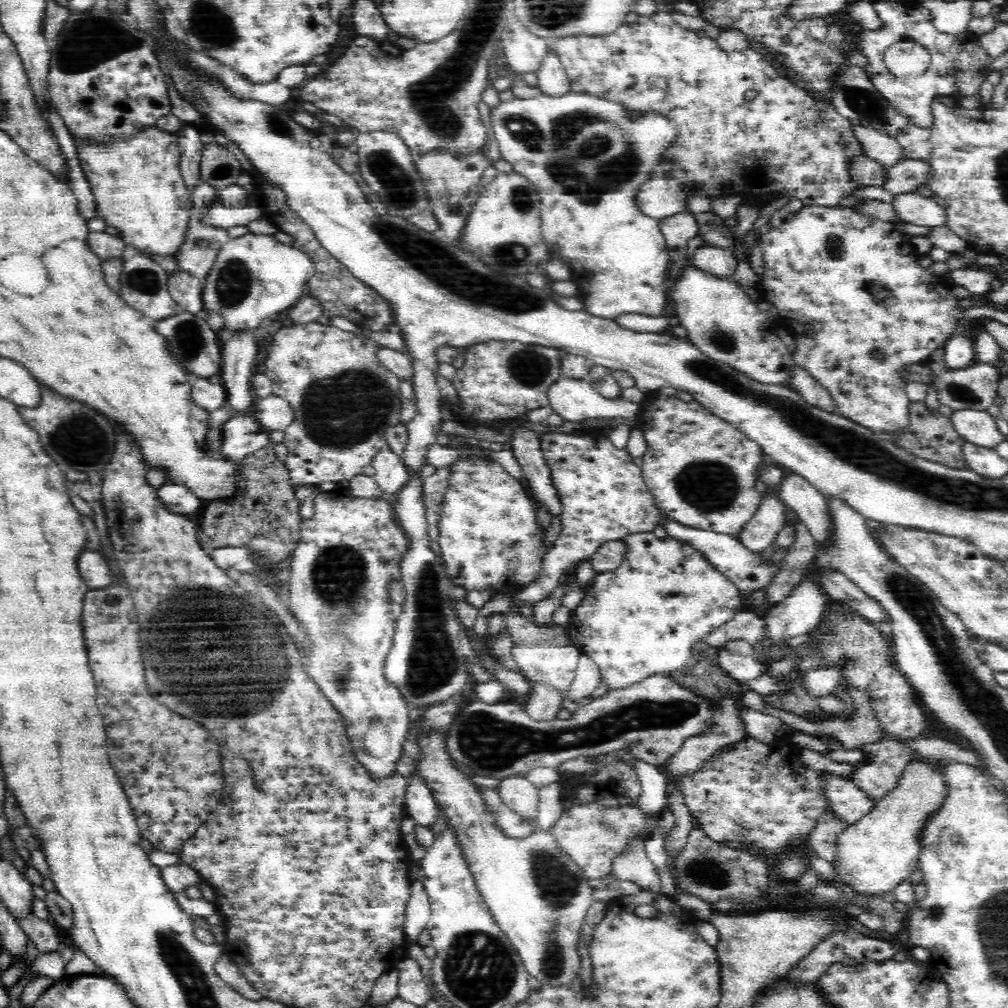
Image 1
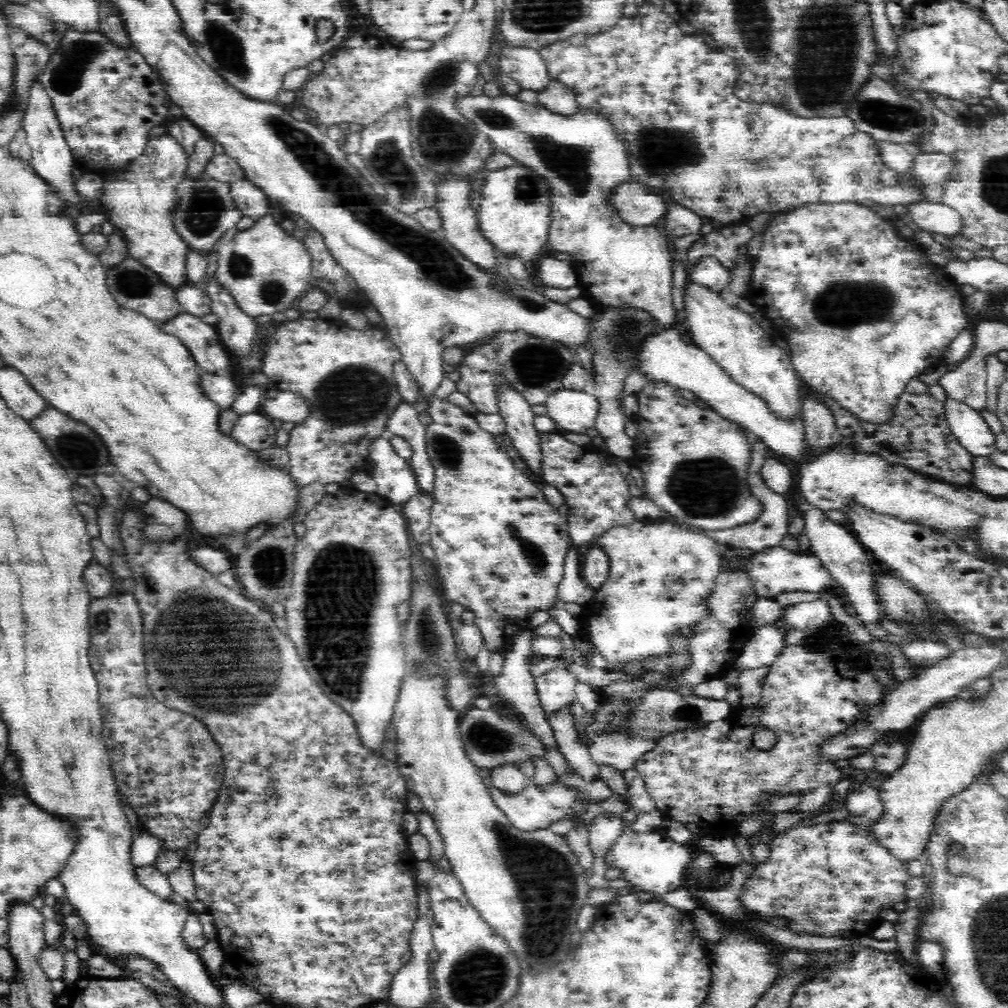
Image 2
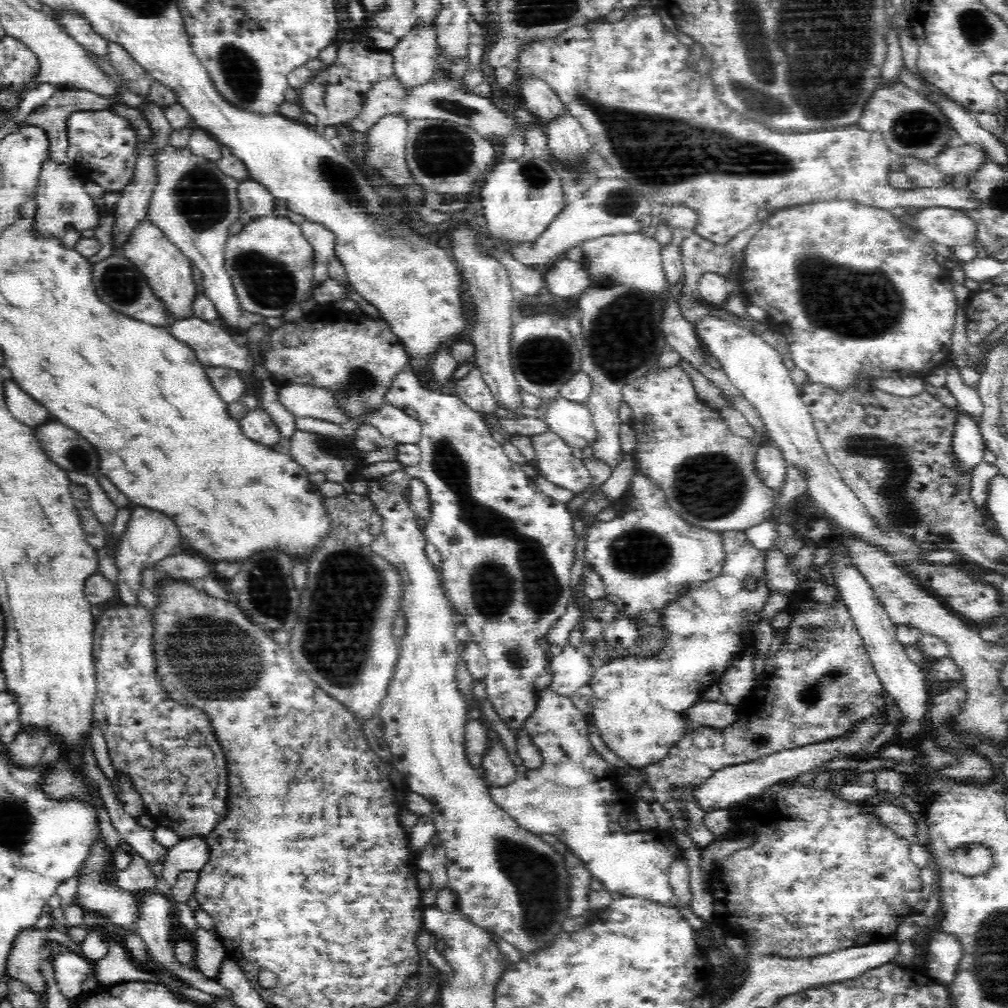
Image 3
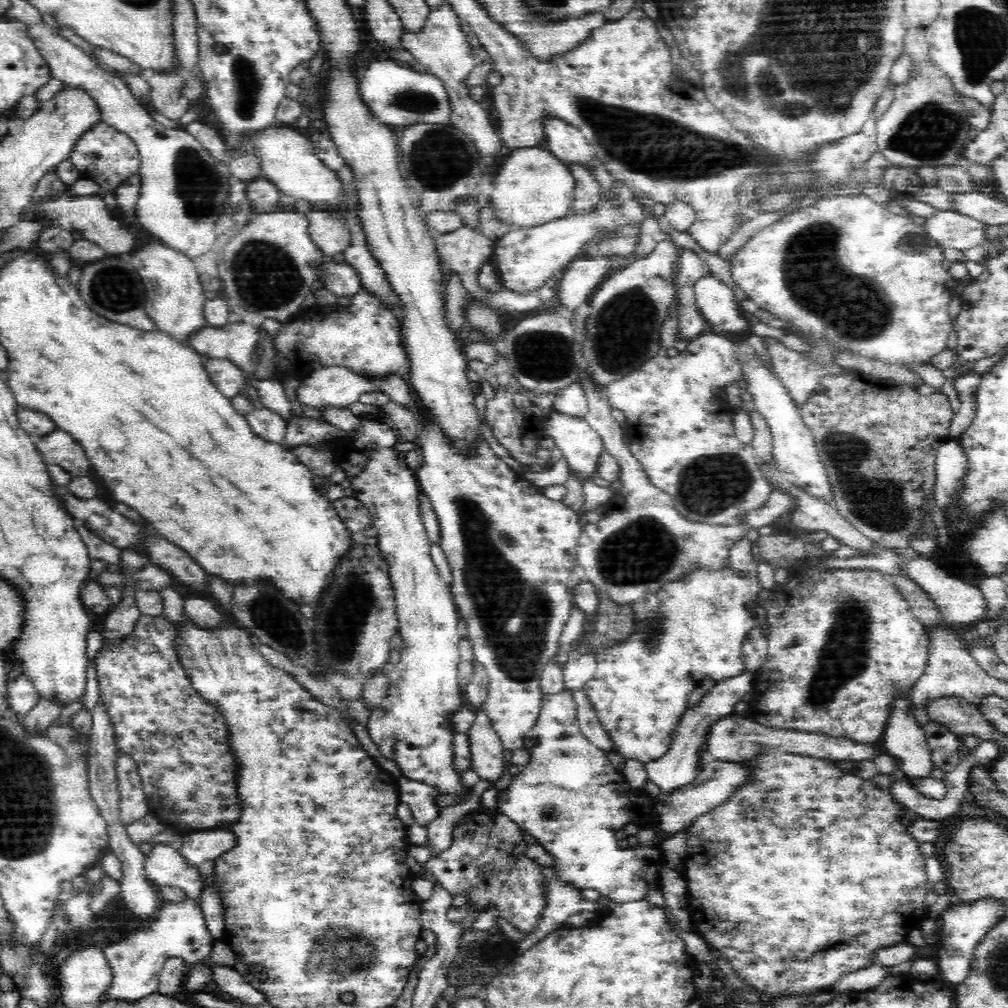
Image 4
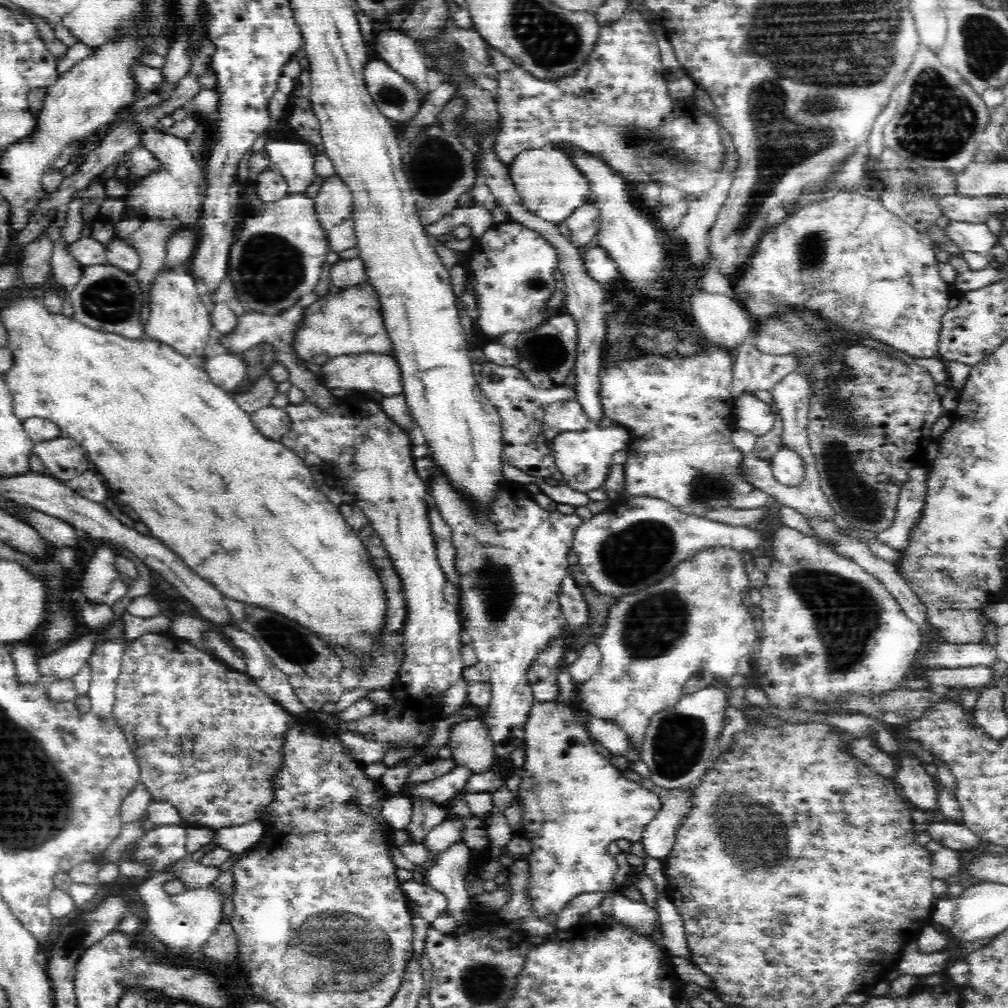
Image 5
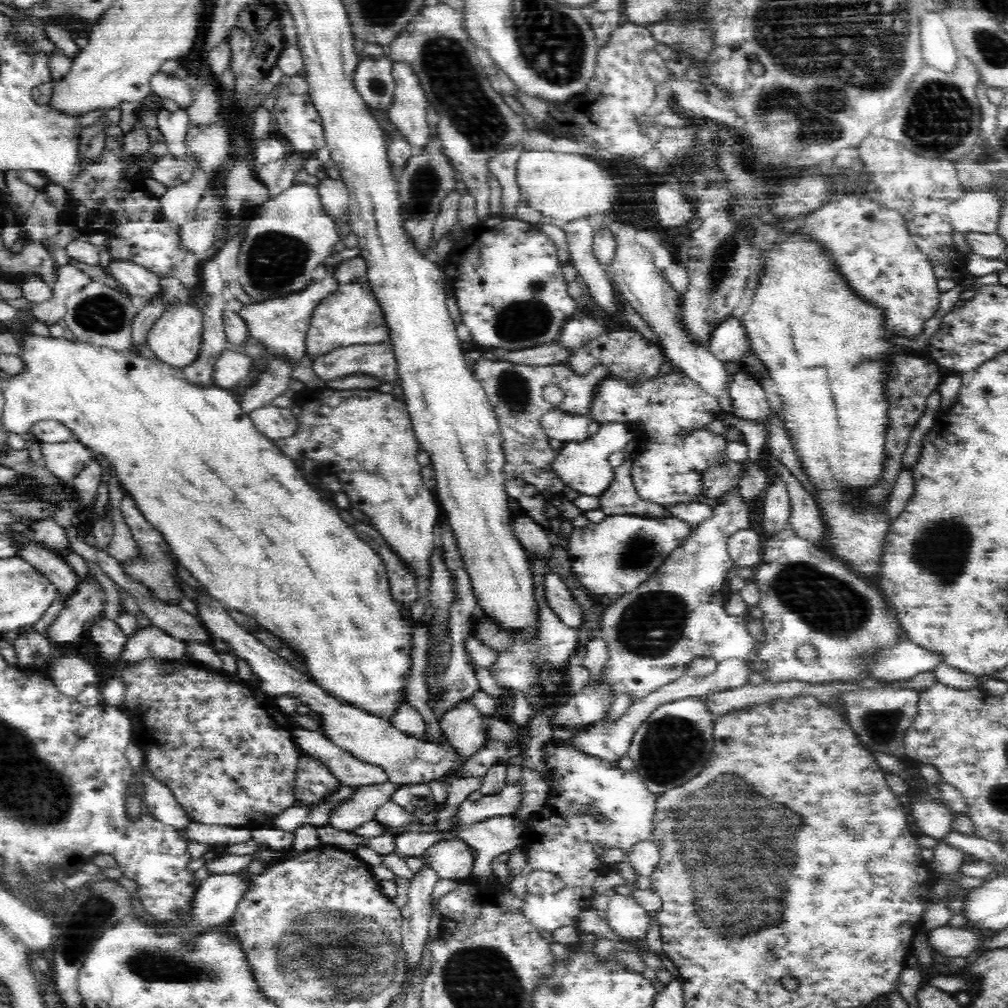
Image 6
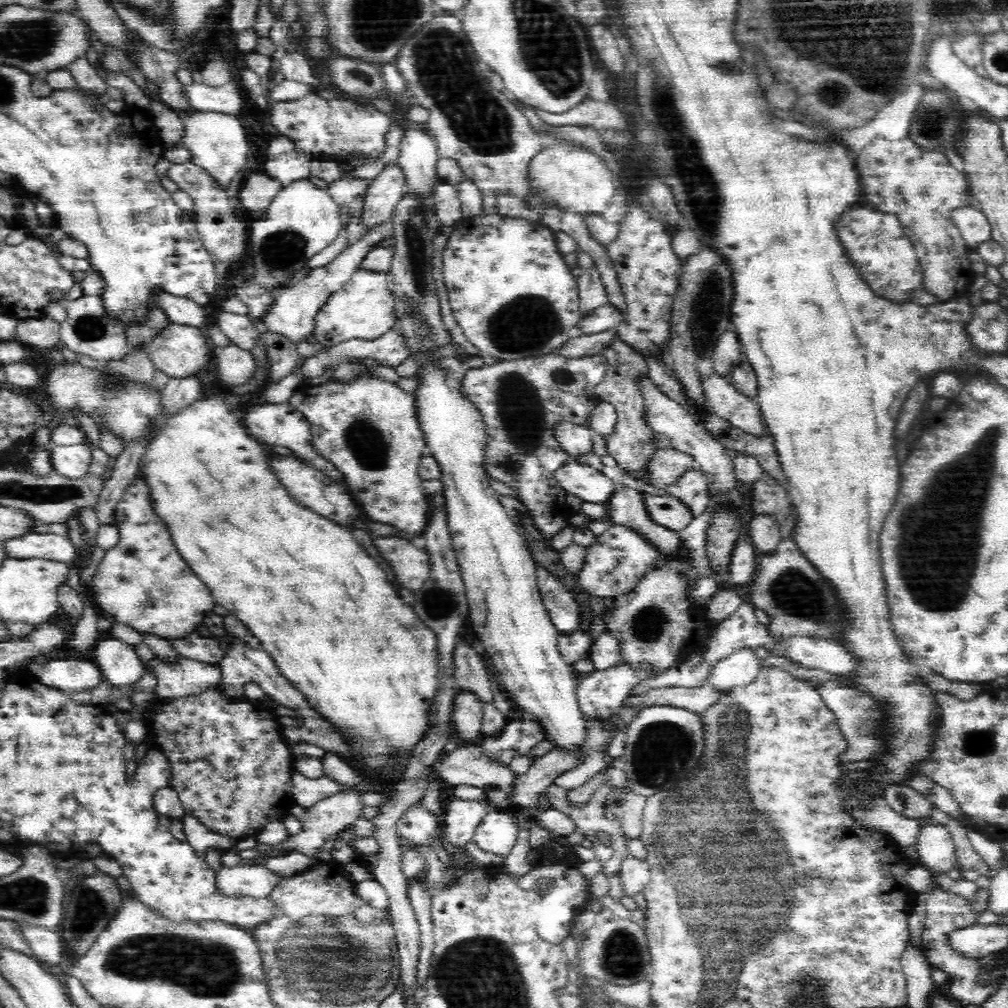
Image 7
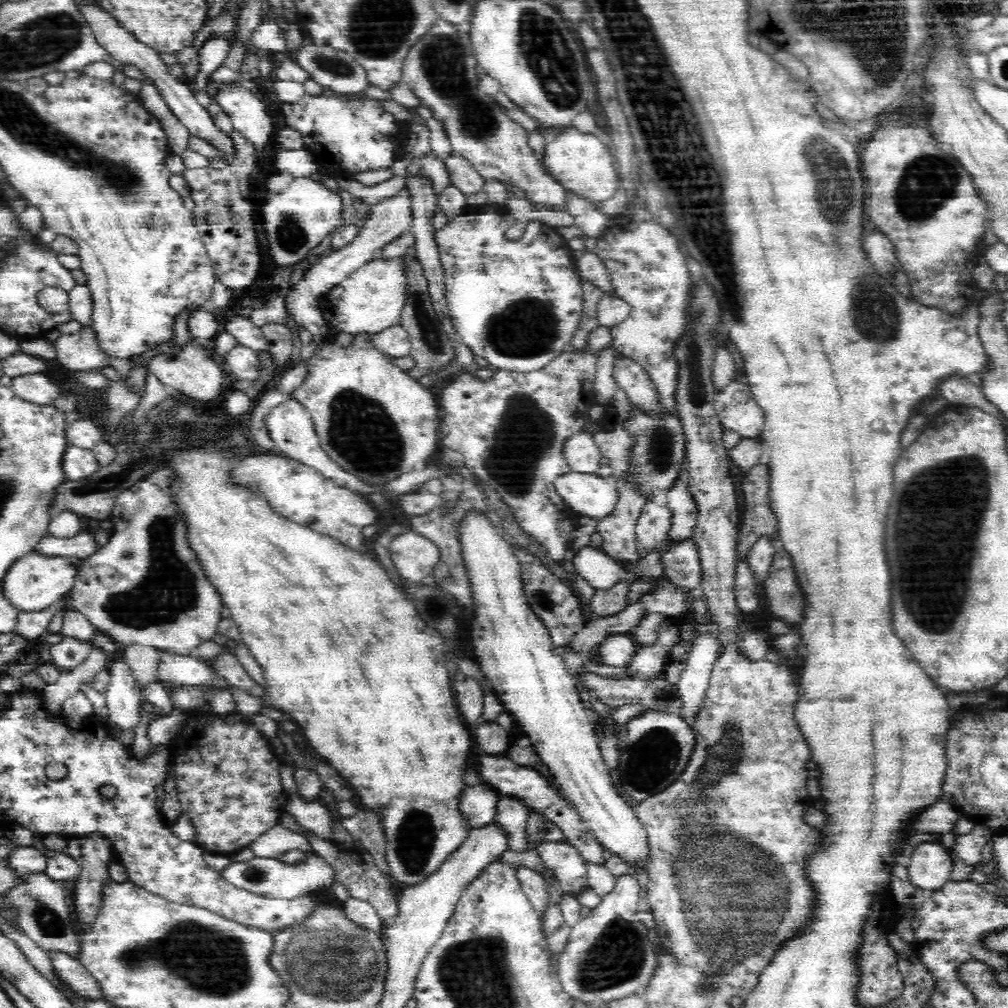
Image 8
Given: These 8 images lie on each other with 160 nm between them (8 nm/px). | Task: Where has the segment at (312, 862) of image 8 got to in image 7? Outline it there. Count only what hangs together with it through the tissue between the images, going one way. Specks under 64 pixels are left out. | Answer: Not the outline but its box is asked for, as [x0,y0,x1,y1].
[216,864,284,897]

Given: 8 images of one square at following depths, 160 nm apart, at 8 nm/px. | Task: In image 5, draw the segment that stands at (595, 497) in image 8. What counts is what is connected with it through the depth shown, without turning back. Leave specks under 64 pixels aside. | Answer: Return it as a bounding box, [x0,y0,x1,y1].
[553,424,630,493]

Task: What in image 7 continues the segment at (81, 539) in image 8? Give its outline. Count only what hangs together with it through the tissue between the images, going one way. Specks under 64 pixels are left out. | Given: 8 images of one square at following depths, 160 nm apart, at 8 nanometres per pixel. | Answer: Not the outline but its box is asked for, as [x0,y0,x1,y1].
[4,533,78,563]

